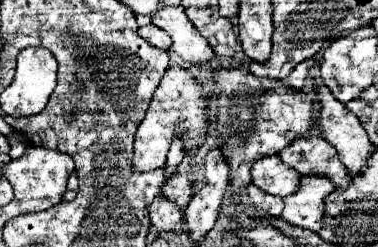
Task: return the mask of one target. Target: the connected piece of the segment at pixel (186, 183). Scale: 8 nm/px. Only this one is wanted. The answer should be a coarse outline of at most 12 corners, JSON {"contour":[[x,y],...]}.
{"contour":[[185,172],[167,176],[161,194],[185,210],[193,182]]}

